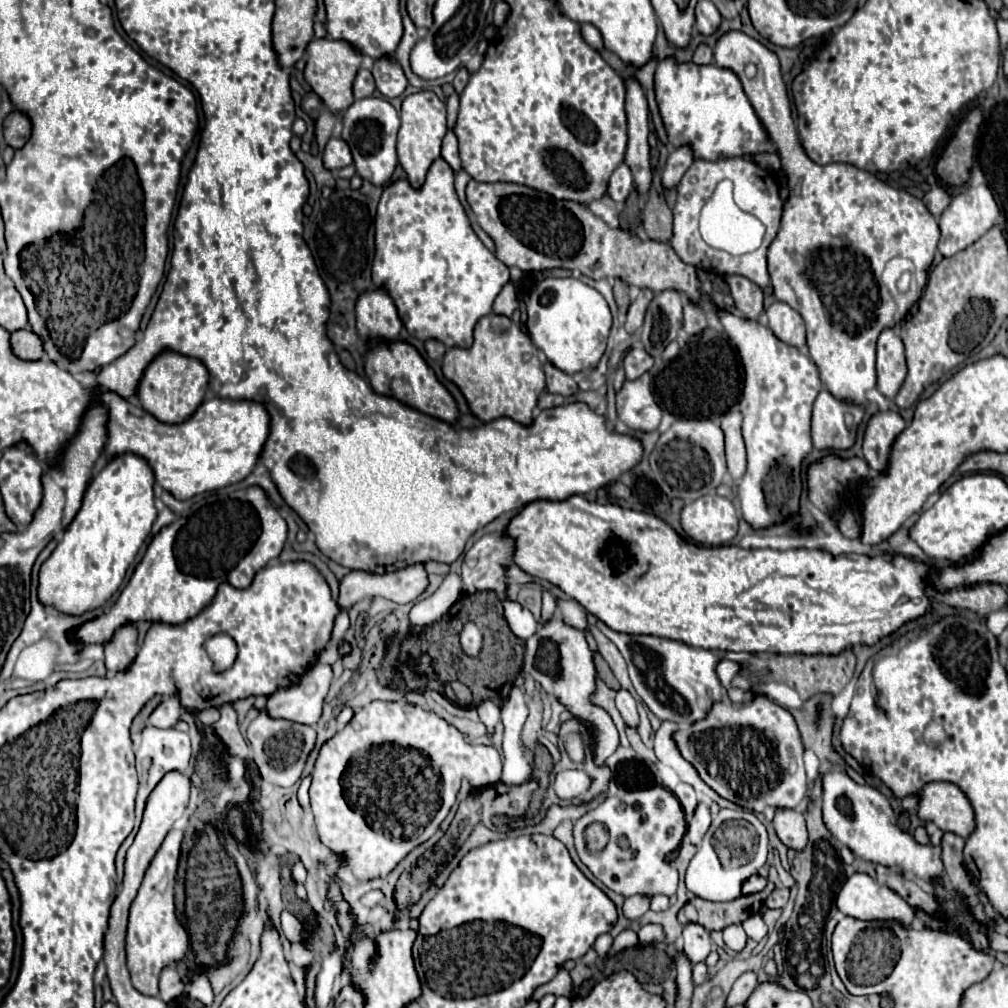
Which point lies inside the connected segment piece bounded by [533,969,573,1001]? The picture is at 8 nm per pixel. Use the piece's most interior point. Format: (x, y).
(561, 985)

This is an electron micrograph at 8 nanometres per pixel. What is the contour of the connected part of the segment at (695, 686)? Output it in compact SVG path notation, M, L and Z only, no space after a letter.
M597 621L597 625L601 633L617 645L623 659L627 661L629 677L637 695L661 721L669 719L679 725L691 725L691 721L697 721L699 717L703 717L703 713L707 713L707 709L711 709L713 701L721 699L721 685L715 673L717 661L723 659L721 655L689 647L673 639L617 633L601 621Z

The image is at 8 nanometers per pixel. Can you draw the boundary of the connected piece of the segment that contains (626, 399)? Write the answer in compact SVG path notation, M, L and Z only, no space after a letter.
M649 373L635 381L625 381L623 389L617 393L617 413L619 419L635 431L651 433L661 425L661 409L651 395Z

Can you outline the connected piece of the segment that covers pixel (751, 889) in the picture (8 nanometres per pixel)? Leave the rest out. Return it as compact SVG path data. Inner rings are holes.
M755 875L755 877L749 877L745 883L743 883L743 895L749 895L749 893L759 893L761 889L765 887L765 879Z

